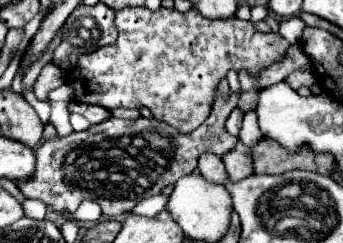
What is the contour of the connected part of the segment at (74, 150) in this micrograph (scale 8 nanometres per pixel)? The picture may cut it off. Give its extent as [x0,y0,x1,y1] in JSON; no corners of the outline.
[17,45,309,217]

